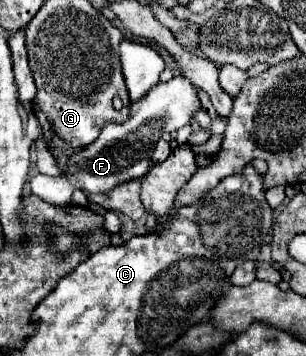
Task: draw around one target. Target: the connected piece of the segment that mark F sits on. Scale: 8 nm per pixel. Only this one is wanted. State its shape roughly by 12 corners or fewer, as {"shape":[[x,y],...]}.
{"shape":[[179,75],[107,121],[31,193],[67,205],[75,189],[109,193],[145,175],[147,143],[201,109]]}

